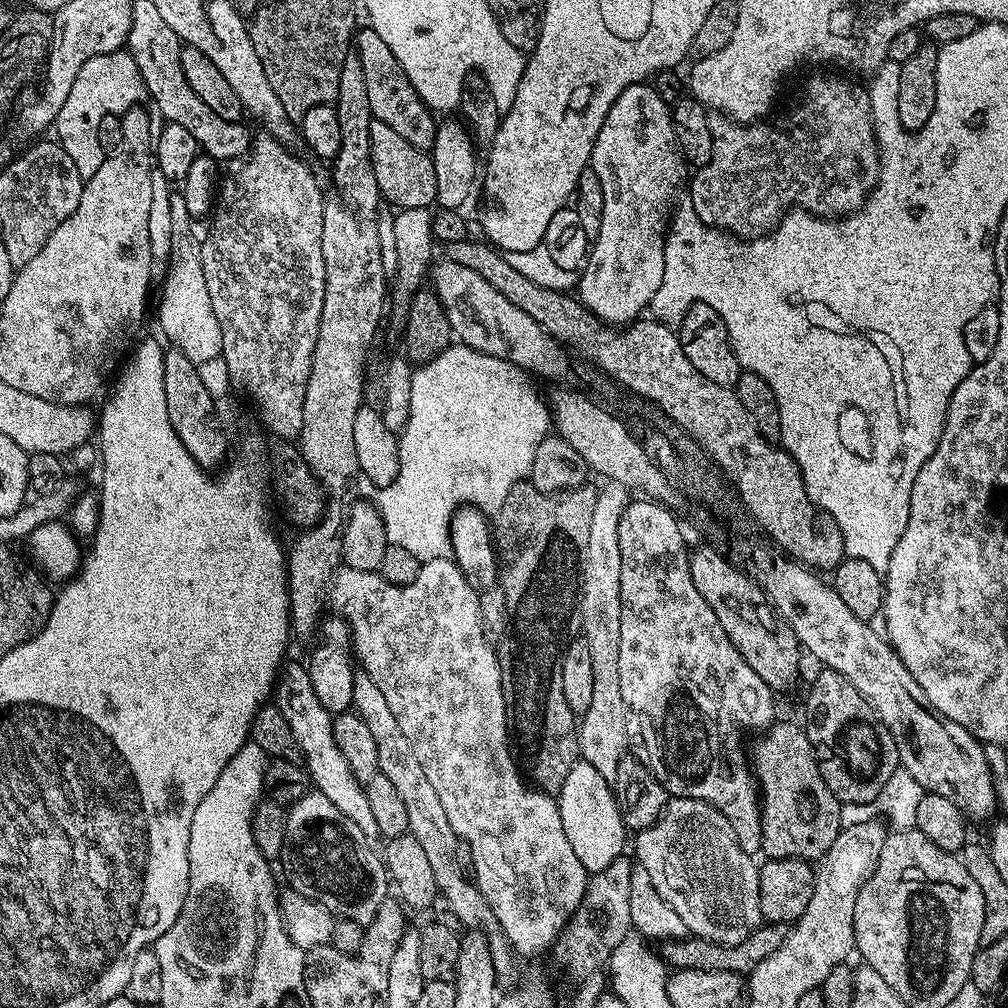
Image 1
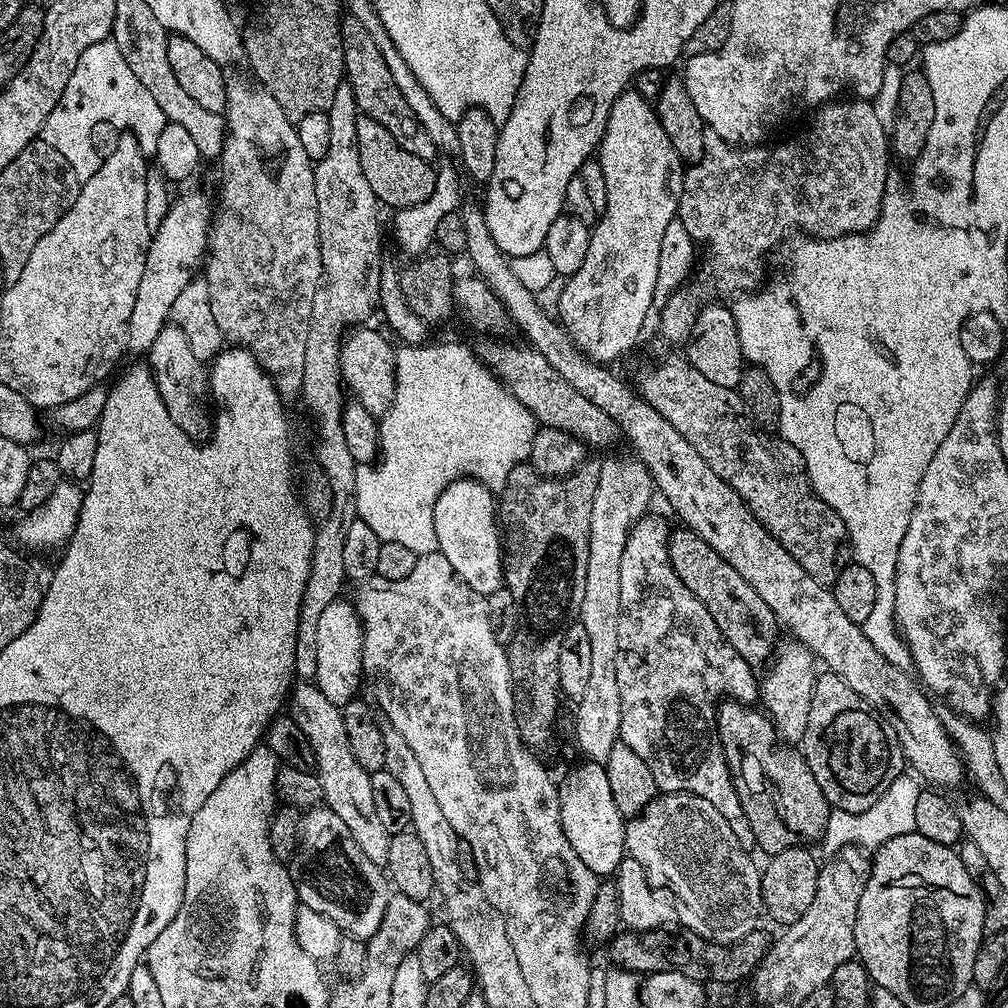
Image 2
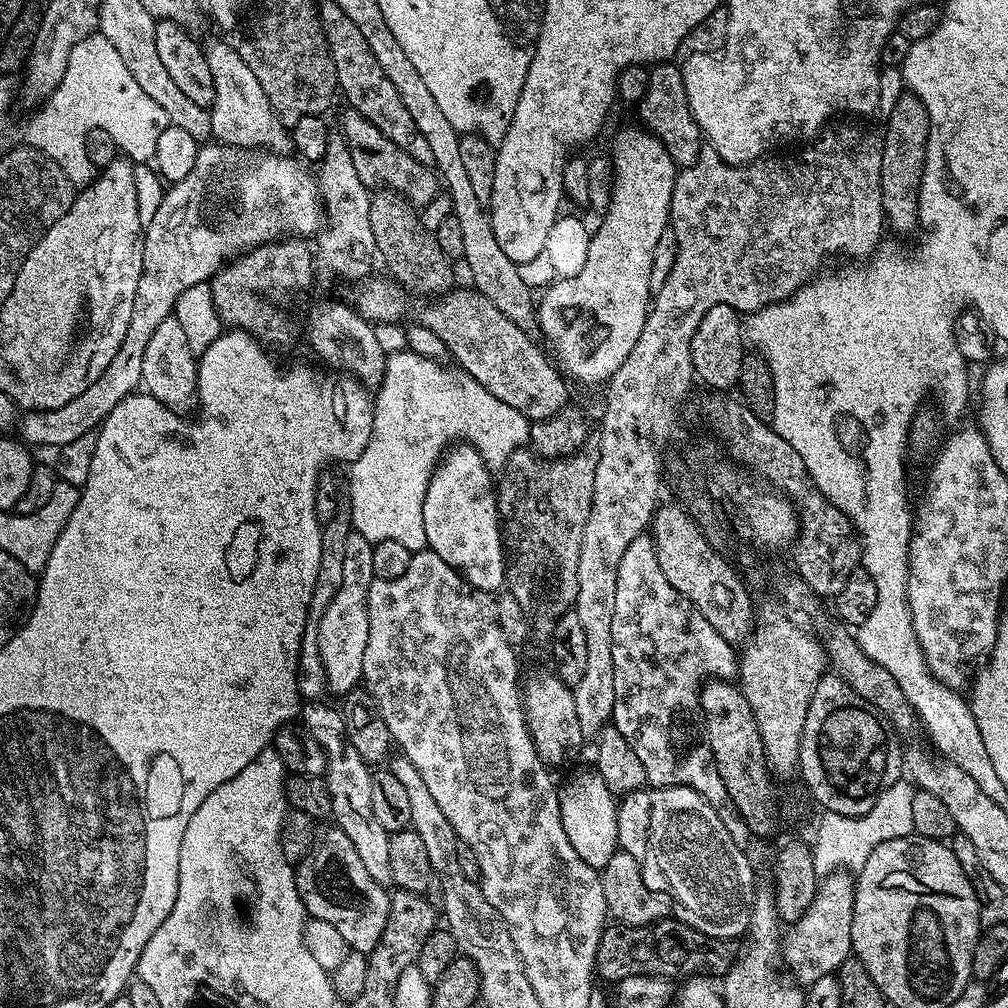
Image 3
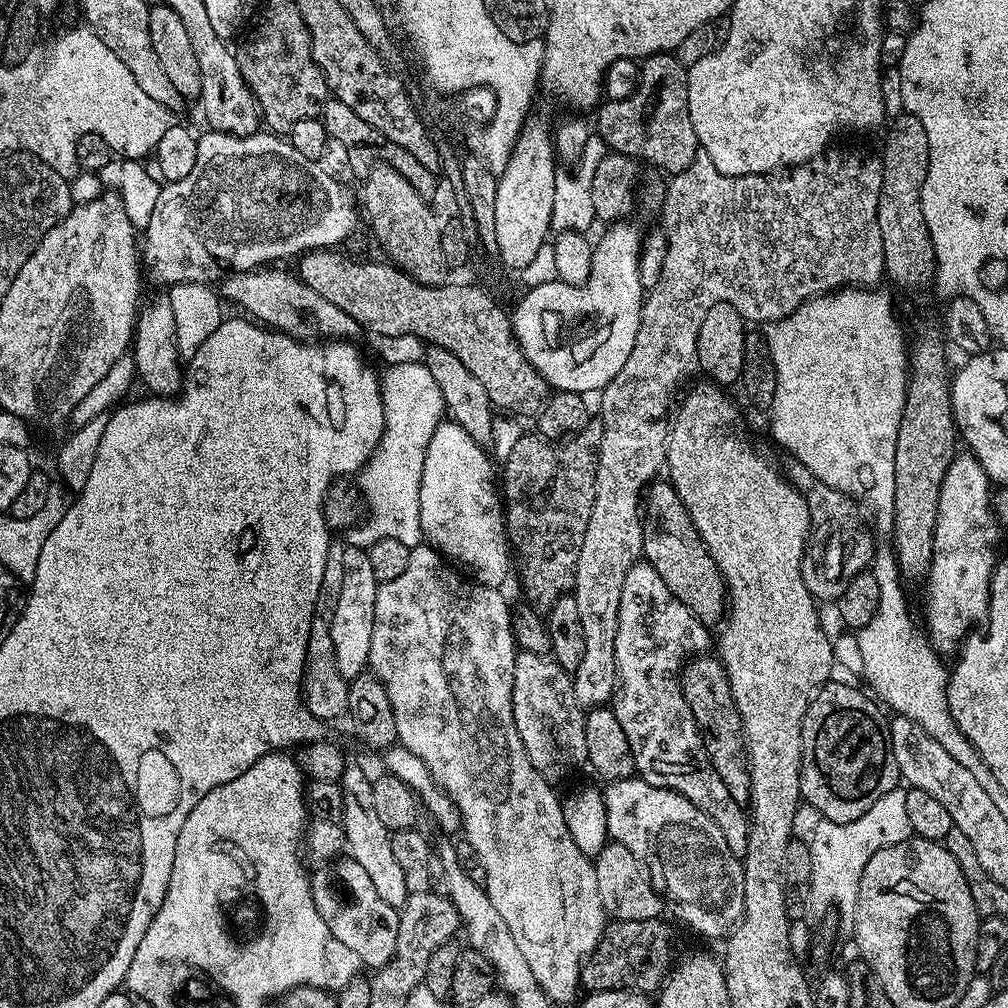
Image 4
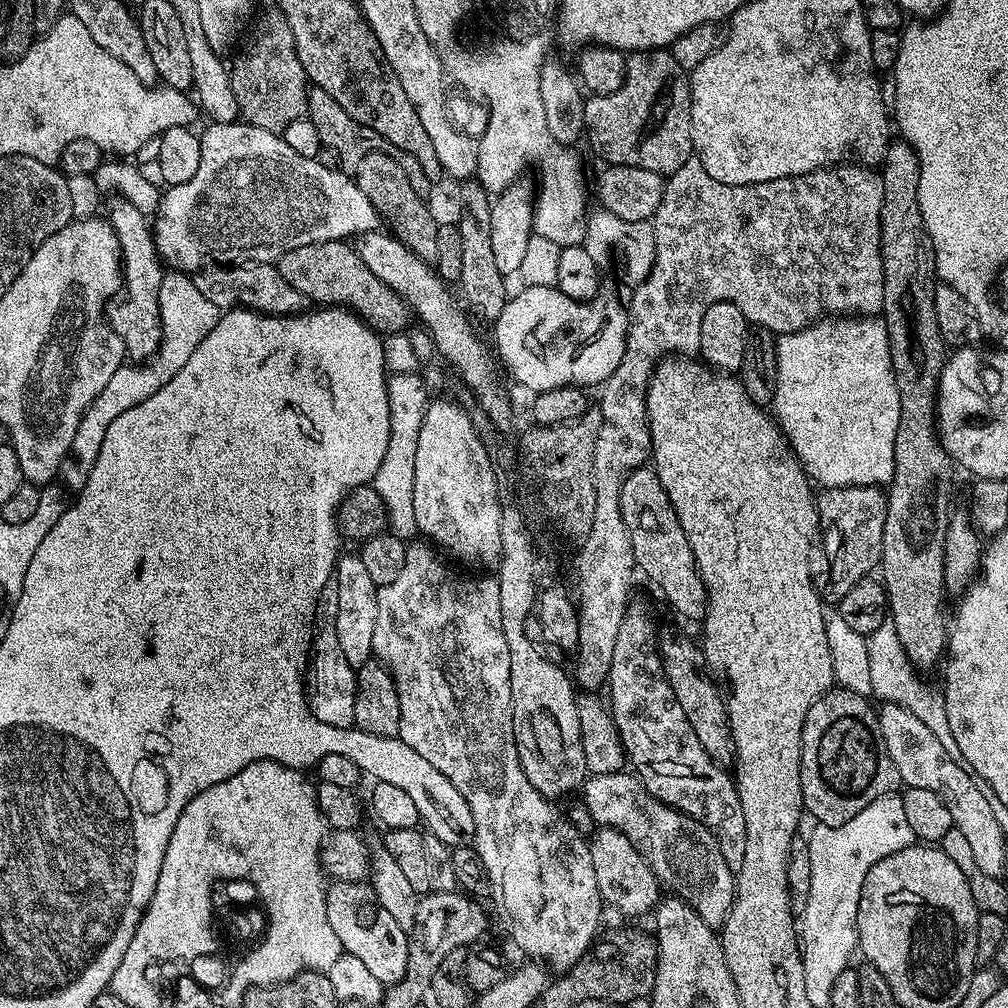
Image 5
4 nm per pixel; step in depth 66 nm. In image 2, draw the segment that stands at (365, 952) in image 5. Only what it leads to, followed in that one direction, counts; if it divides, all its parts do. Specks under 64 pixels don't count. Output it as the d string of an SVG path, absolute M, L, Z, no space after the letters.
M317 806L301 815L298 847L290 860L290 871L297 901L305 908L318 910L318 914L326 914L326 918L330 918L330 922L334 922L341 933L367 942L376 933L378 926L382 926L390 895L390 881L381 865L370 862L370 858L362 854L358 842L354 842L354 834L350 834L346 822L342 822L342 818L334 814L334 810L327 806Z

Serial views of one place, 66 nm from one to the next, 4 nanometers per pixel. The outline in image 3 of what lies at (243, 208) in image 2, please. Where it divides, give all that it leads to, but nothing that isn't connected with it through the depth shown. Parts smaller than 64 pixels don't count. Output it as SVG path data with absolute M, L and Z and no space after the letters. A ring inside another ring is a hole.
M212 40L203 45L204 57L214 78L214 102L210 109L212 136L229 148L251 148L287 153L292 137L280 116L272 108L262 85L240 57L237 49L224 40ZM285 238L275 244L263 244L225 263L212 277L214 306L221 321L229 329L248 332L261 344L288 344L296 336L296 324L288 312L276 305L279 296L296 296L312 284L312 275L317 275L313 249L308 249L309 241L304 238Z

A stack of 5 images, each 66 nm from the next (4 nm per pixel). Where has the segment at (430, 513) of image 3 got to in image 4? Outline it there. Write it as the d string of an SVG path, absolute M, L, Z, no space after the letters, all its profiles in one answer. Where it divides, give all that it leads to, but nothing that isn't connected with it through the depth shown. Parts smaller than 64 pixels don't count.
M441 422L437 424L434 434L426 446L424 465L422 466L422 478L420 479L418 506L420 507L420 530L423 539L427 541L427 543L435 548L441 556L451 561L453 565L459 566L461 569L473 568L473 572L470 572L470 576L471 579L476 581L476 583L485 584L487 588L500 588L501 585L503 585L503 580L508 576L508 552L510 556L510 541L508 538L508 530L504 522L504 505L502 503L502 496L498 491L497 481L496 484L492 481L491 459L493 460L493 457L489 455L489 453L484 452L484 450L474 442L474 439L470 438L469 434L466 434L466 430L464 430L462 426L453 422Z

